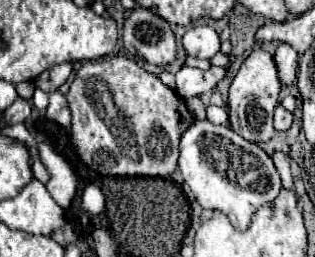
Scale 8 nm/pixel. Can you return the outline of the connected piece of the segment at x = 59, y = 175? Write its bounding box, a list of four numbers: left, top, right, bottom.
[38,142,78,208]

